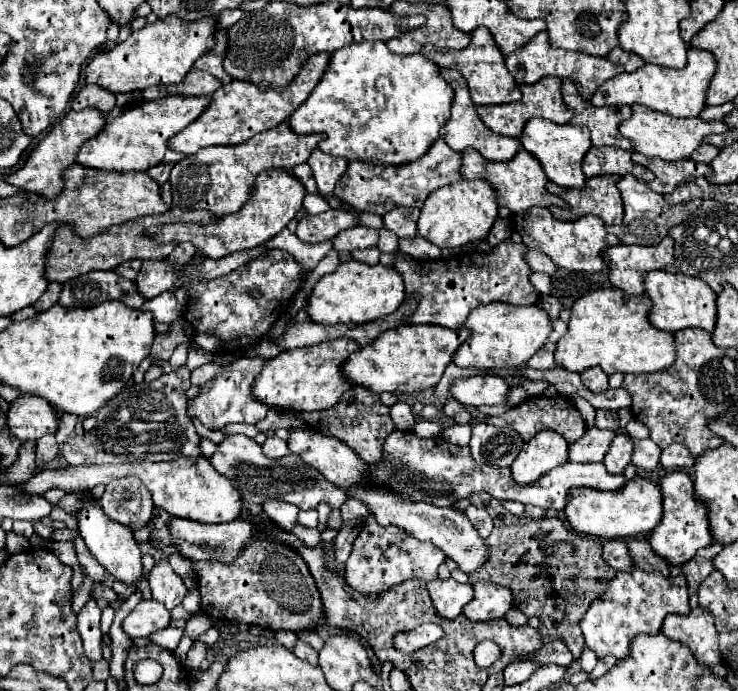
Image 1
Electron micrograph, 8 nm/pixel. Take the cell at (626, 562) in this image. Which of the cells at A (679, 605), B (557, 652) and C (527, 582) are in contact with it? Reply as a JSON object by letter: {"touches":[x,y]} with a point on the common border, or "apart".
{"A":{"touches":[626,570]},"B":"apart","C":{"touches":[604,559]}}

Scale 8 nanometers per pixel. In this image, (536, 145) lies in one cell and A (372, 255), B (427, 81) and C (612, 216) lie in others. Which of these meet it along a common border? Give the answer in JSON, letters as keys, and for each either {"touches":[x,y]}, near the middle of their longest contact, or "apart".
{"A":"apart","B":"apart","C":{"touches":[568,187]}}

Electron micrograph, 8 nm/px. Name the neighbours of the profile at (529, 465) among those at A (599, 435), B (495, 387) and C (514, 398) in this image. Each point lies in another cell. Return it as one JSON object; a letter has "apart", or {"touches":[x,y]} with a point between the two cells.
{"A":{"touches":[568,451]},"B":"apart","C":"apart"}

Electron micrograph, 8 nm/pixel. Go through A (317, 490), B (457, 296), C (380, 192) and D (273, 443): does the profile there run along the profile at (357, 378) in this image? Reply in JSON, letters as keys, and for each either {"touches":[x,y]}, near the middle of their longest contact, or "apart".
{"A":"apart","B":{"touches":[433,325]},"C":"apart","D":"apart"}

